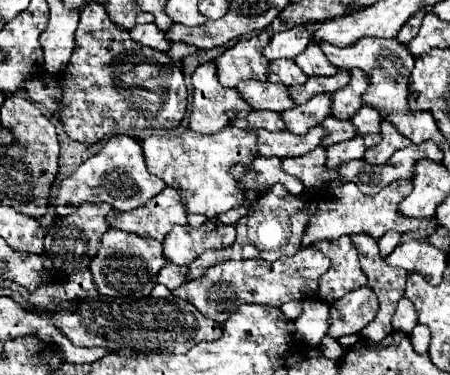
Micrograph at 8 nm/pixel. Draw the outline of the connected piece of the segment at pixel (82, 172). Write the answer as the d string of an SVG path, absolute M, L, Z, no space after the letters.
M111 136L101 152L87 158L73 174L65 176L57 186L57 196L53 202L55 214L67 216L83 202L107 202L117 210L133 210L143 206L149 198L157 196L165 188L161 178L147 172L141 144L131 136Z

